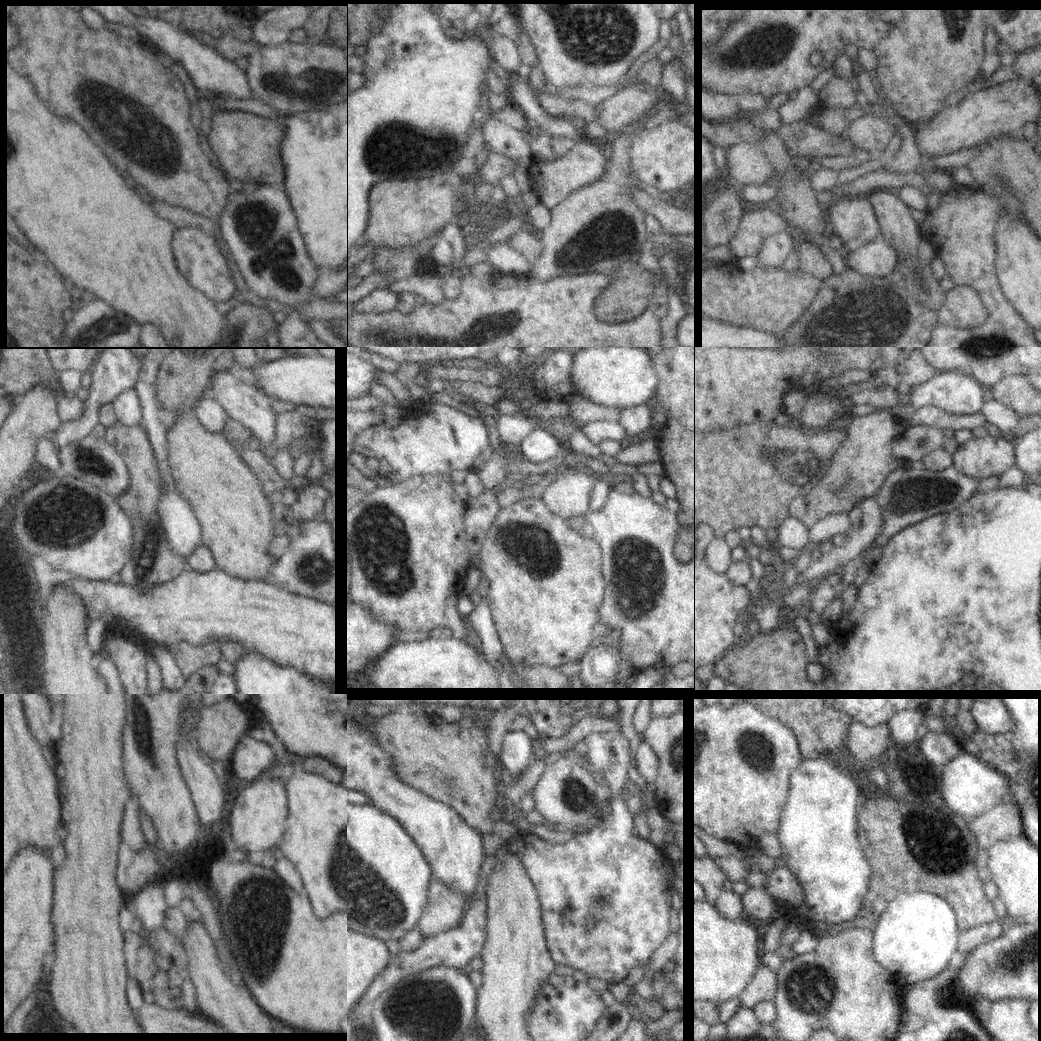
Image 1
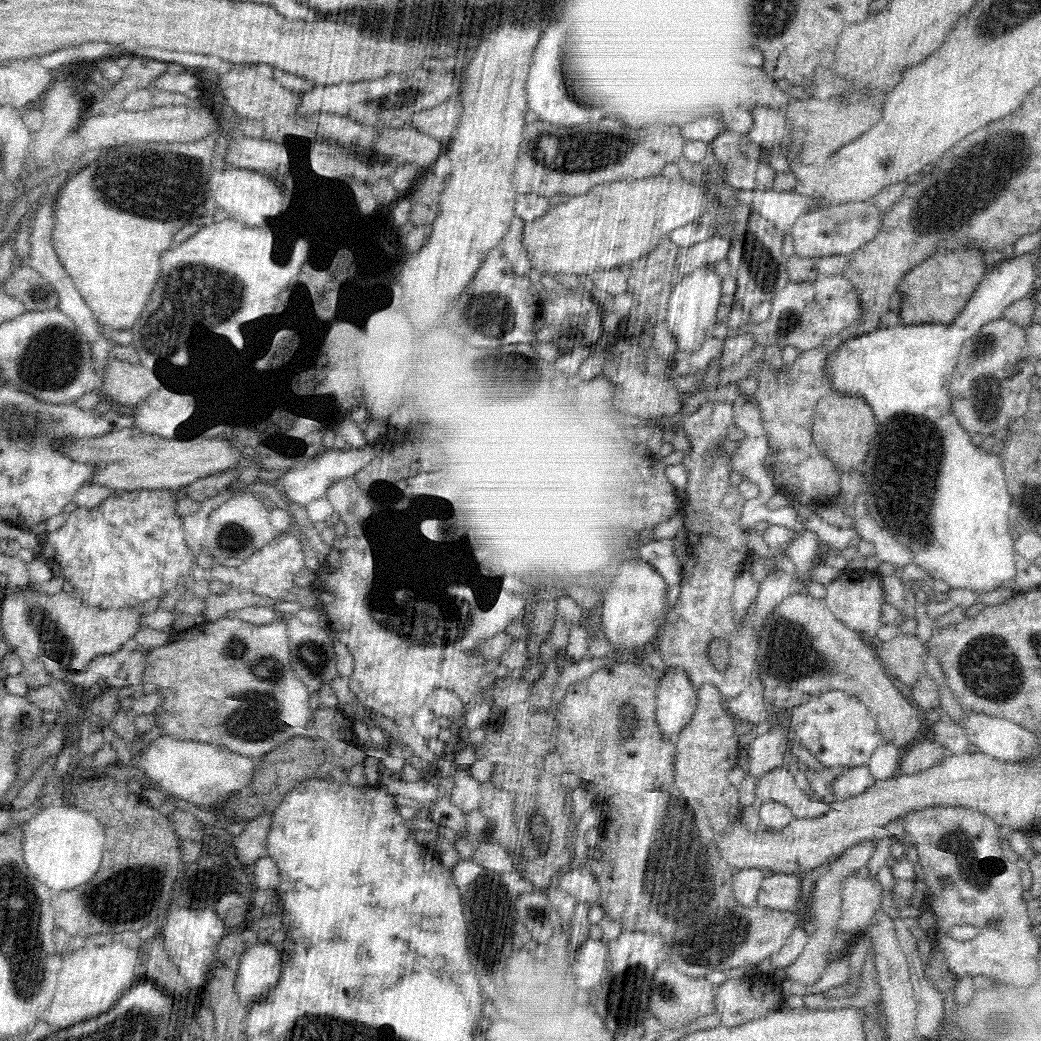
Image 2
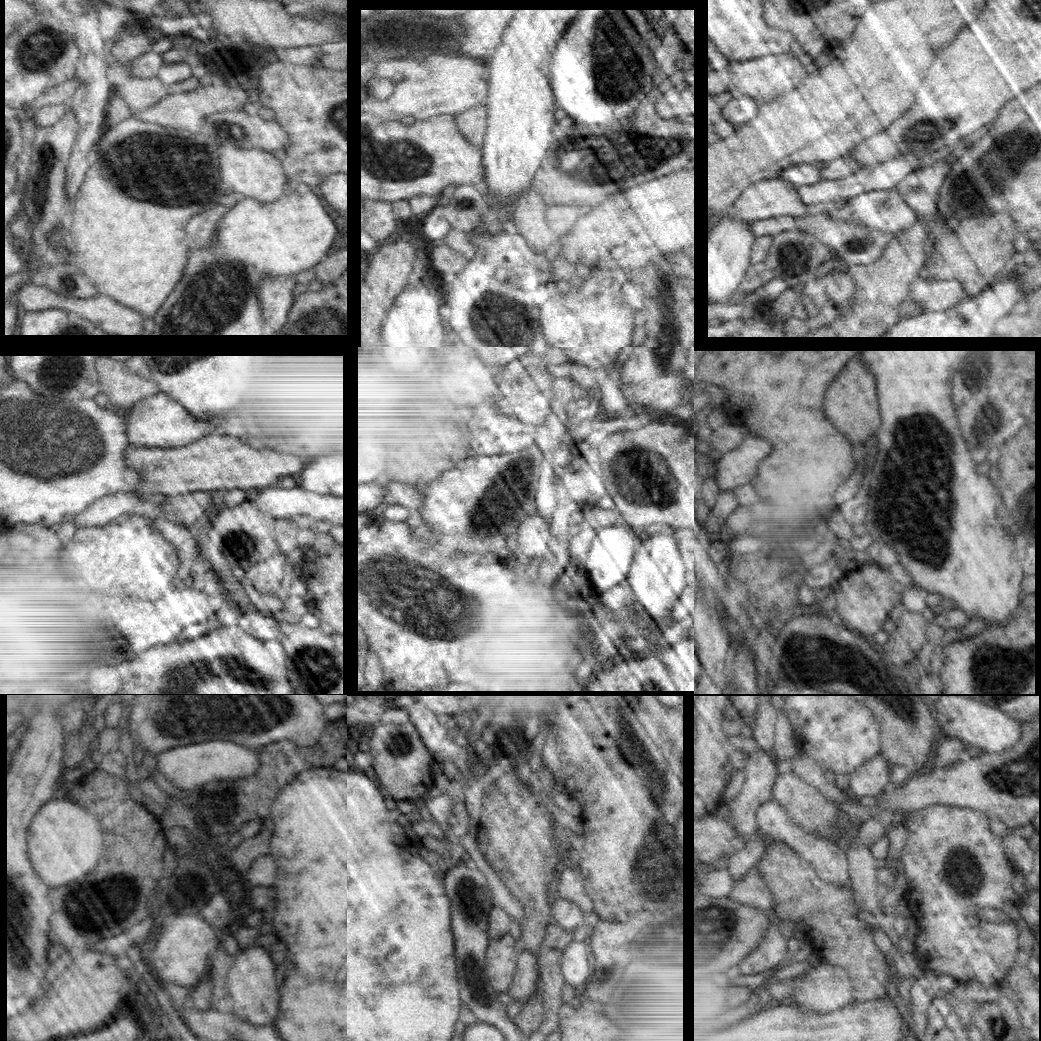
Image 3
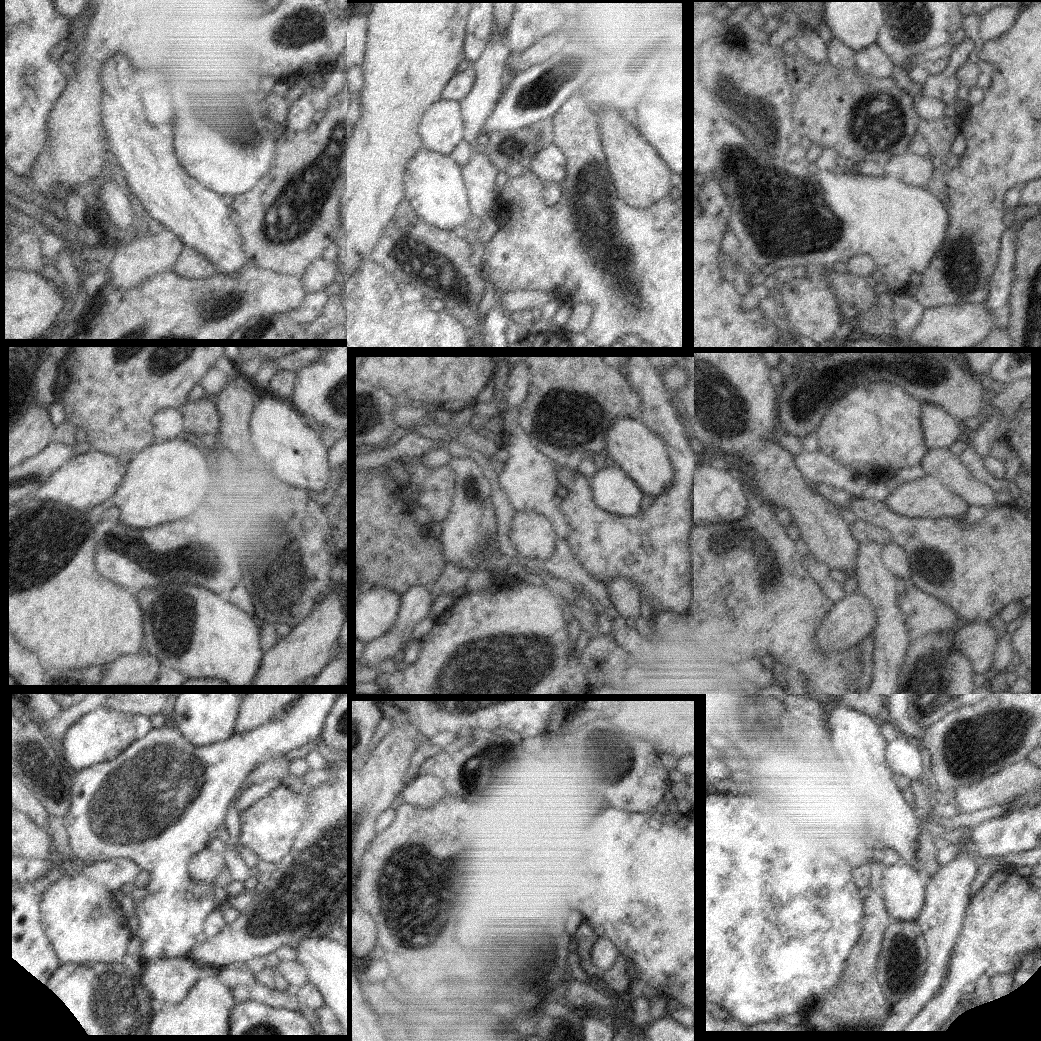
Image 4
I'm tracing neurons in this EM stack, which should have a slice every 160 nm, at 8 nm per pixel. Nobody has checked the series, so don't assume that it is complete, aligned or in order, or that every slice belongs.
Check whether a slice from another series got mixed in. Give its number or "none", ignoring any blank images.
none

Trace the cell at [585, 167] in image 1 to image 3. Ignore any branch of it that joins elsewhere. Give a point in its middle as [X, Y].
[864, 598]

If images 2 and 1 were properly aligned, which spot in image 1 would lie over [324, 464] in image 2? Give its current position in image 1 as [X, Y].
[485, 720]

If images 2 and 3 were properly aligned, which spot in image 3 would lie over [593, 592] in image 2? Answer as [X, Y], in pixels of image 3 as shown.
[613, 591]

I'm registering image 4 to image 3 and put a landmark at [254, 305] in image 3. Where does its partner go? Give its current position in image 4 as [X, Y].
[196, 573]

